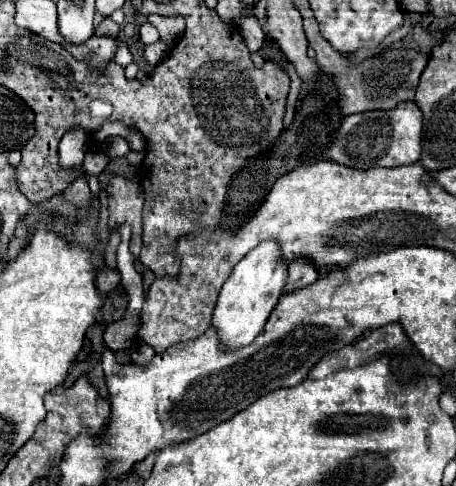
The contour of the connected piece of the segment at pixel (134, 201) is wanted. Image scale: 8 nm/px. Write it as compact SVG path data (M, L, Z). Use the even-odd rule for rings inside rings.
M114 177L108 185L108 211L116 223L128 223L132 227L130 237L130 253L134 257L140 255L142 249L142 207L144 207L144 191L140 185Z

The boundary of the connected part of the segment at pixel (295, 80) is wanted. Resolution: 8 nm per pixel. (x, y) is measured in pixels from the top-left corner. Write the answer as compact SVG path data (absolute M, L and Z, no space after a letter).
M290 65L288 67L288 75L290 77L291 83L290 83L290 90L289 94L287 97L287 102L286 102L286 113L283 118L283 129L288 129L290 124L293 121L293 116L295 113L295 108L296 108L296 102L299 96L299 92L301 90L302 82L299 76L297 75L296 71L294 71L294 67Z

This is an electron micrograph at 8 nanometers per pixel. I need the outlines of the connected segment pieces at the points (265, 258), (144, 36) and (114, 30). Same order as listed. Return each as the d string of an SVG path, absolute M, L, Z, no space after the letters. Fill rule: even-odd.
M262 241L234 267L230 279L220 289L212 317L212 327L218 331L224 347L238 349L250 345L256 339L280 299L286 279L288 265L282 257L278 241Z
M148 21L140 25L138 33L140 33L140 39L142 39L142 43L144 43L144 45L150 45L150 43L154 43L154 41L158 41L158 39L160 39L160 35L158 35L156 27L154 27L154 25L150 25Z
M106 17L94 31L96 31L96 35L102 35L102 37L118 37L120 35L120 25L116 25L110 17Z

